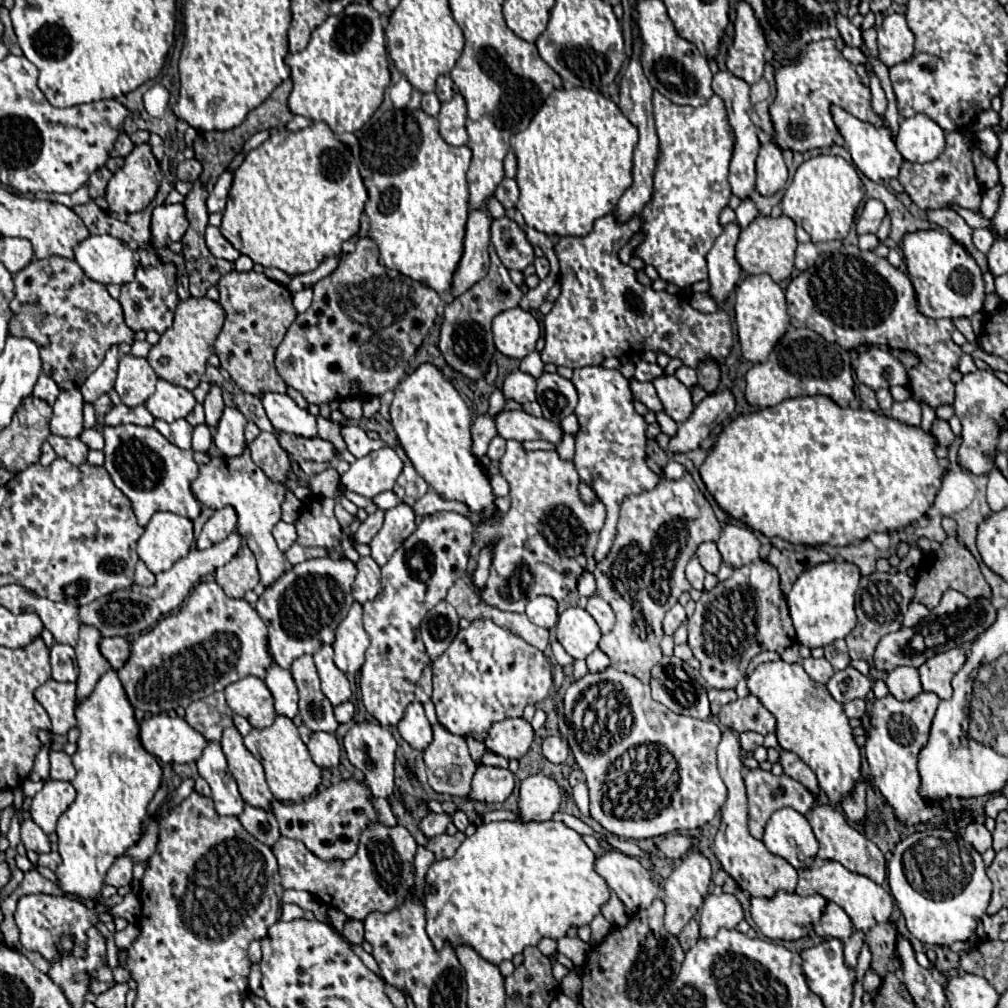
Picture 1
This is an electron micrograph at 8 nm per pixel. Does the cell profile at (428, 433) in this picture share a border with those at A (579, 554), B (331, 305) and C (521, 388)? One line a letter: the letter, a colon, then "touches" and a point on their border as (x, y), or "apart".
A: touches (488, 520)
B: touches (399, 381)
C: apart

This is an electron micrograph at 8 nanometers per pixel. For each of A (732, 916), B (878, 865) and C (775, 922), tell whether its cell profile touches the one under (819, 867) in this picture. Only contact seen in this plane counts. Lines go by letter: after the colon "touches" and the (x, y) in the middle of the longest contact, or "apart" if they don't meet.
A: apart
B: touches (851, 870)
C: touches (812, 894)

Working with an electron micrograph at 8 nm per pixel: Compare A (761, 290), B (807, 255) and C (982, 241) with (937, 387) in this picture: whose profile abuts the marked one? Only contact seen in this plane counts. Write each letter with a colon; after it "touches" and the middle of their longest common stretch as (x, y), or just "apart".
A: touches (787, 307)
B: touches (810, 266)
C: apart

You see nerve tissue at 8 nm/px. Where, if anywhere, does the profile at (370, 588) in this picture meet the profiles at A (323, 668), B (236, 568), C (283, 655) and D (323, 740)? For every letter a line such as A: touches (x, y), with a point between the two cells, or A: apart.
A: apart
B: apart
C: touches (352, 582)
D: apart

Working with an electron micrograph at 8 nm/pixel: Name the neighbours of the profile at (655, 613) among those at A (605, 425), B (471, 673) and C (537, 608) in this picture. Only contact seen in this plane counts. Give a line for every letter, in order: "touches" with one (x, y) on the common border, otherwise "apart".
A: touches (618, 519)
B: apart
C: apart

